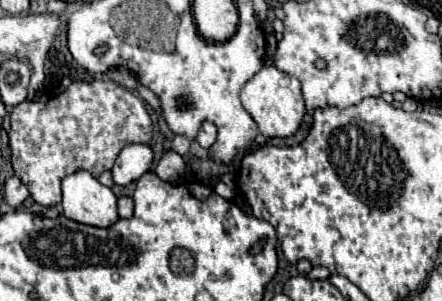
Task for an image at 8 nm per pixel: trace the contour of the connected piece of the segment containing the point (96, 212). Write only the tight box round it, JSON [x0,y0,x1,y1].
[62,171,118,227]

